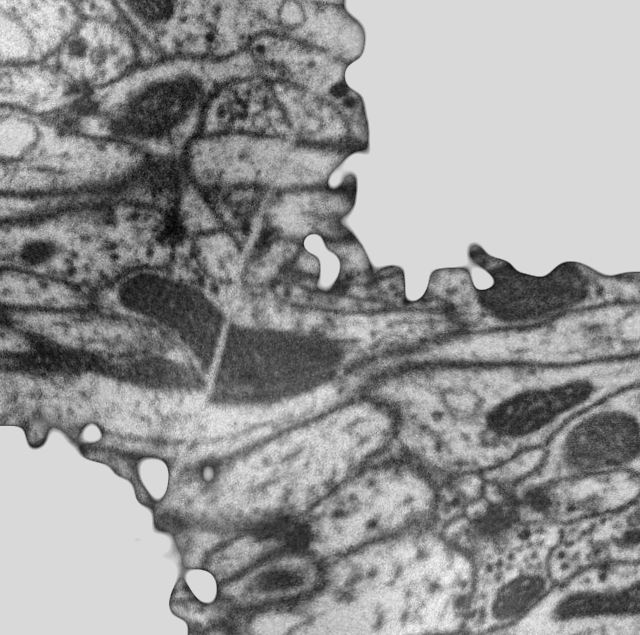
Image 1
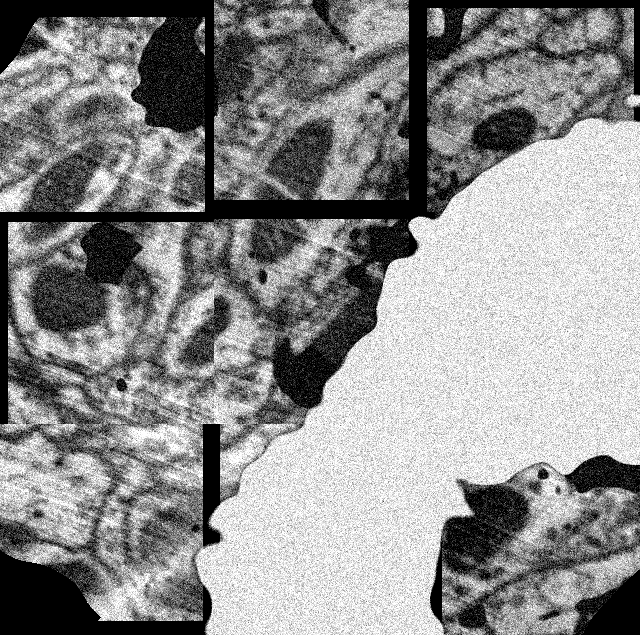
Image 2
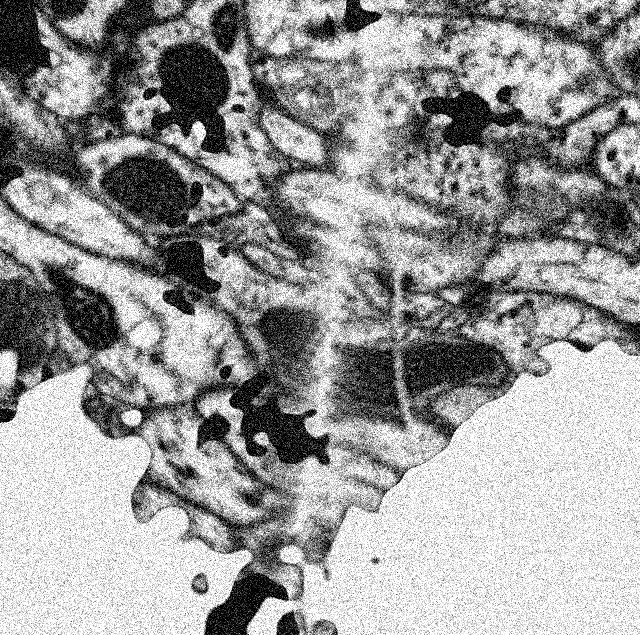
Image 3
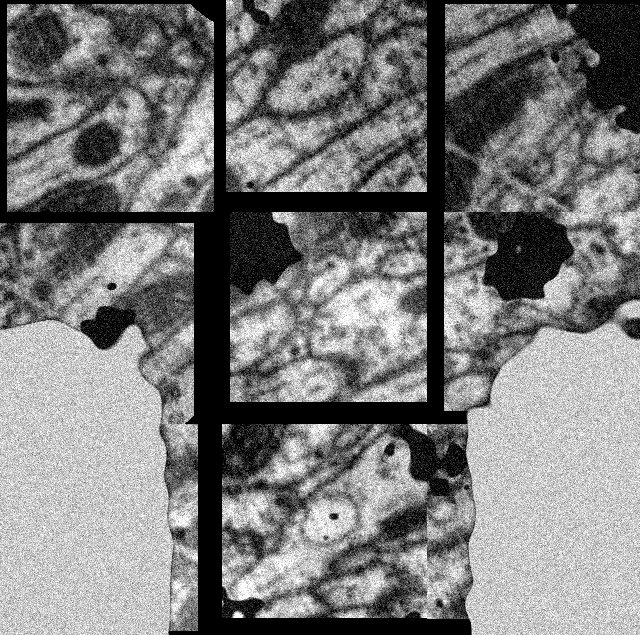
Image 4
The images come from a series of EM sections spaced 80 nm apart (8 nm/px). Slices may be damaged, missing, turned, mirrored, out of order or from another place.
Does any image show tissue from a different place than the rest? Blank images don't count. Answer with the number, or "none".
none

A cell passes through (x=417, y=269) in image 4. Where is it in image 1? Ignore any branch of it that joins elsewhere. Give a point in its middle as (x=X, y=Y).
(x=530, y=461)

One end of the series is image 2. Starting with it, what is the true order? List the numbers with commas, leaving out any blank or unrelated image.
2, 3, 1, 4

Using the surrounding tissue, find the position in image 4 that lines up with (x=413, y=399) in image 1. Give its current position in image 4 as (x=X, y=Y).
(x=349, y=374)

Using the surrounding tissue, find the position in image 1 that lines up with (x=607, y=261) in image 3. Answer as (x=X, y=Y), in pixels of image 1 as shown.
(x=73, y=151)

